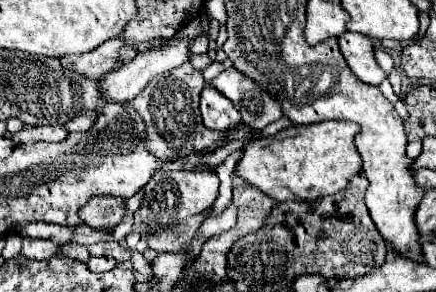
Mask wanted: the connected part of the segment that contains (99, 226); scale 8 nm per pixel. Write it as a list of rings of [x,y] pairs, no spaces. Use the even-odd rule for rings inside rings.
[[[91,199],[91,203],[87,203],[87,207],[83,207],[81,211],[81,219],[97,231],[107,231],[107,227],[119,225],[125,211],[125,205],[117,199]]]

